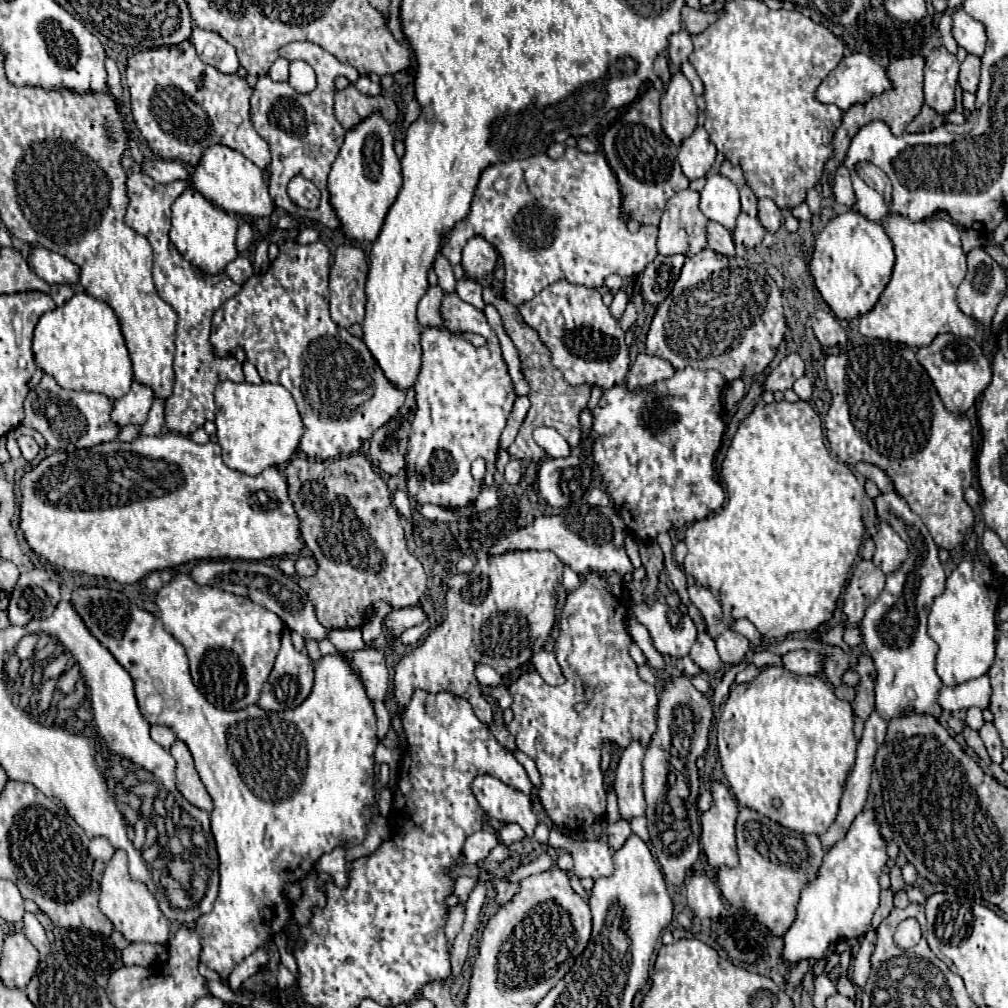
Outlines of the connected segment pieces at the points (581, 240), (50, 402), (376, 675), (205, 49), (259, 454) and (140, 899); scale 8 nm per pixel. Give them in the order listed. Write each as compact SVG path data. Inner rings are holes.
M567 147L561 159L549 159L547 155L533 155L529 159L509 163L489 165L479 179L477 191L471 201L469 215L455 223L447 233L441 253L457 265L461 261L461 251L473 235L481 235L493 243L499 255L505 259L505 299L513 305L521 305L533 299L541 289L549 287L557 279L565 277L571 283L599 289L603 279L611 273L631 279L641 273L658 255L656 242L658 227L641 225L637 233L631 233L623 221L619 207L619 183L601 153L581 153L575 147Z
M43 375L39 385L29 391L25 399L25 419L23 425L39 431L51 449L81 449L93 447L105 441L117 439L121 427L111 421L113 401L99 393L87 391L69 391L59 387L51 375Z
M361 649L341 653L351 663L353 671L359 675L369 699L385 699L389 687L389 671L381 651Z
M199 27L193 29L191 41L197 49L197 55L203 63L215 67L221 73L237 73L239 59L235 55L235 47L231 47L221 35L215 35L213 31L203 31Z
M221 381L215 391L217 441L223 449L223 463L247 475L259 475L267 467L281 467L289 461L303 435L301 415L295 399L279 383L233 383Z
M115 851L111 861L105 867L101 879L101 895L99 895L101 913L113 923L115 931L119 931L129 943L167 943L169 939L169 921L157 907L155 897L147 891L143 883L131 881L127 873L127 855L125 851Z

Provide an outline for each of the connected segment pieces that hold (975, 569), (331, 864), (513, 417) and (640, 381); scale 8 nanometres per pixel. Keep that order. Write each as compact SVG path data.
M961 561L947 577L945 591L935 597L929 611L929 637L939 645L937 675L943 685L957 685L989 671L995 661L995 613L999 607L999 581L991 573L985 581L987 565L981 561Z
M337 847L331 853L323 855L315 863L315 869L331 875L333 881L337 883L337 887L347 887L347 867L345 867L345 849L343 847Z
M517 397L515 405L513 405L513 411L511 411L509 419L507 419L507 425L505 425L503 433L501 433L501 447L503 449L507 449L513 443L513 439L515 439L521 423L523 423L527 411L529 411L529 399L527 397Z
M641 353L641 355L637 355L633 367L629 369L627 387L637 389L643 385L651 385L651 383L663 381L663 379L669 379L671 375L675 375L675 367L669 361Z

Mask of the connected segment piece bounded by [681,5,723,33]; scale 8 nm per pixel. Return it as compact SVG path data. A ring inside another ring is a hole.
M685 5L681 13L683 13L683 27L685 27L689 33L701 33L707 25L715 23L715 21L723 15L723 9L721 9L721 11L715 11L715 13L705 13L705 11L689 9L689 7Z

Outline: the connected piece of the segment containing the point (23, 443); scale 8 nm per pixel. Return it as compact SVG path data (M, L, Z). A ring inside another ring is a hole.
M21 435L21 437L17 439L17 443L19 443L19 449L21 449L21 453L23 453L23 457L25 457L27 461L33 461L33 459L37 457L39 445L37 445L37 441L35 441L31 435Z

